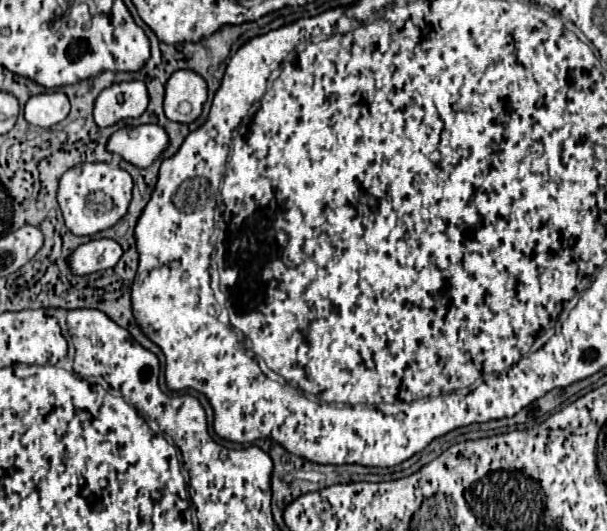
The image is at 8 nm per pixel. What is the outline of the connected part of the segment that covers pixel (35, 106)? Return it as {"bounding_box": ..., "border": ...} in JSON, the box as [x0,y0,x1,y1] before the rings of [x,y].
{"bounding_box":[24,91,70,129],"border":[[[52,91],[30,97],[24,107],[24,117],[28,123],[46,129],[60,123],[68,115],[68,111],[70,111],[70,101],[66,93]]]}

